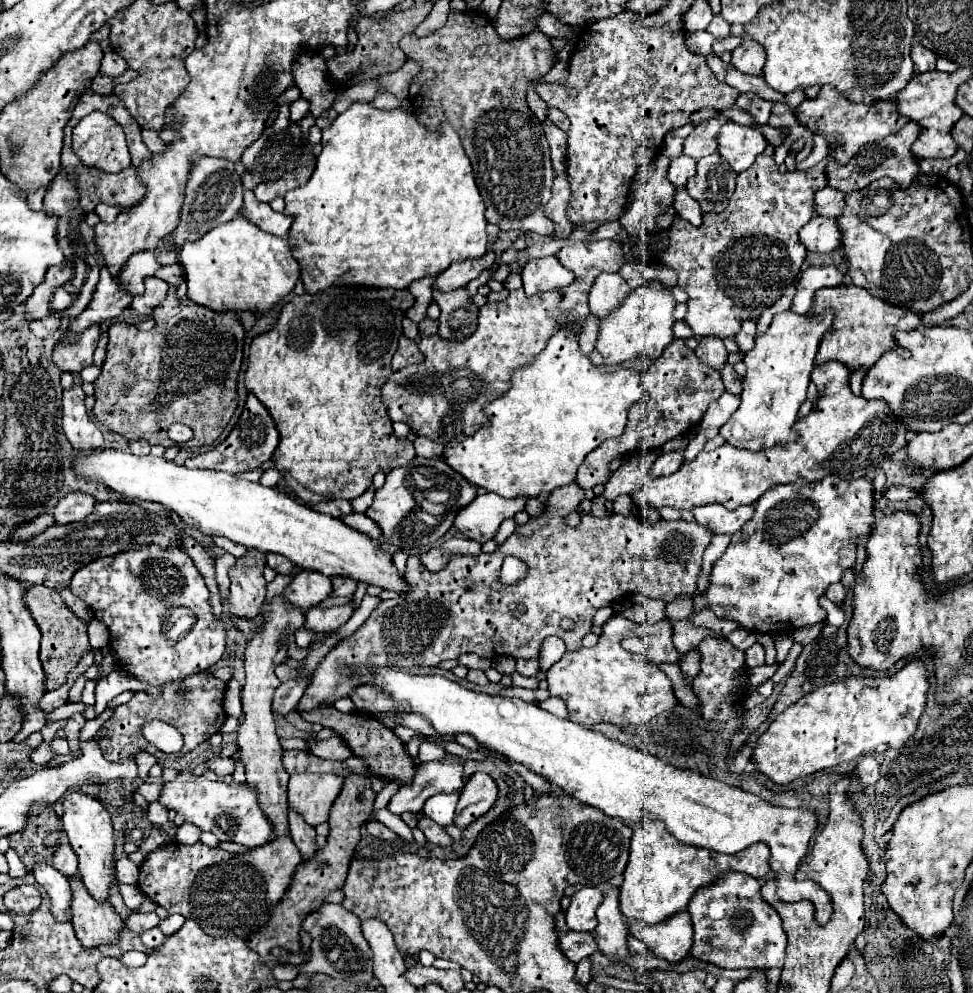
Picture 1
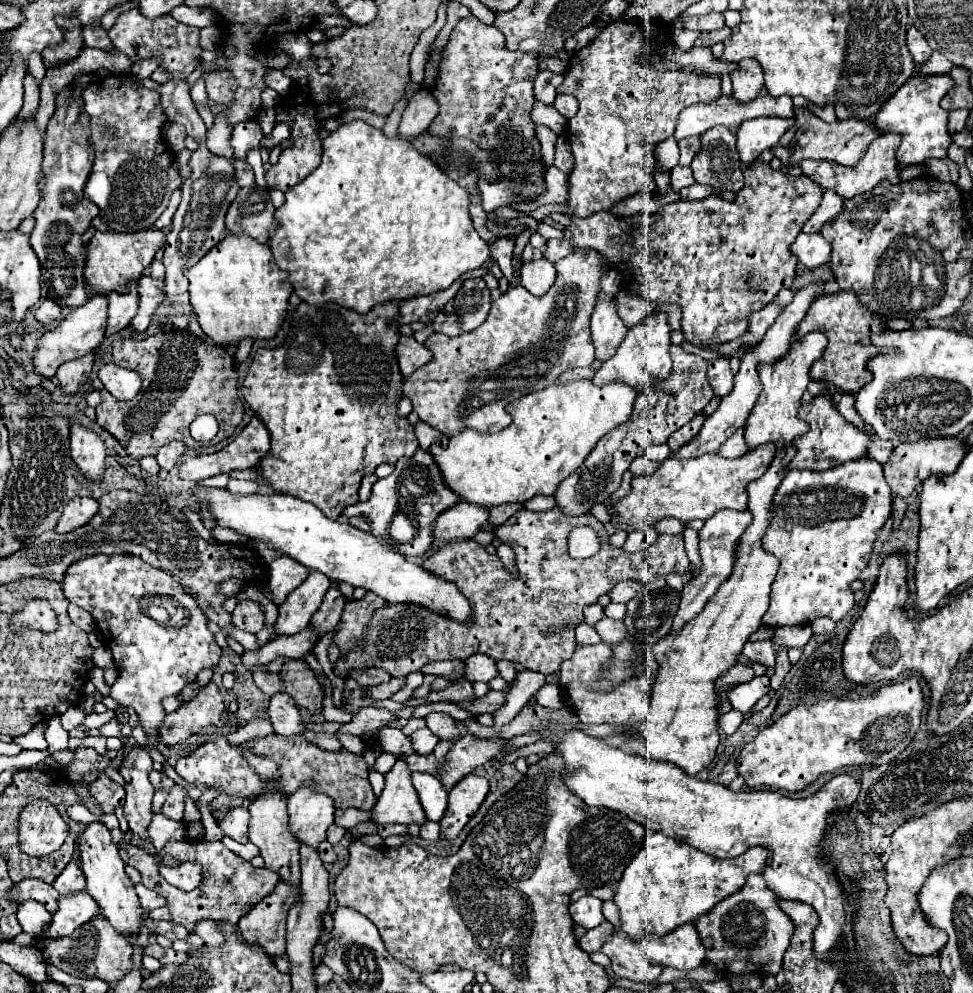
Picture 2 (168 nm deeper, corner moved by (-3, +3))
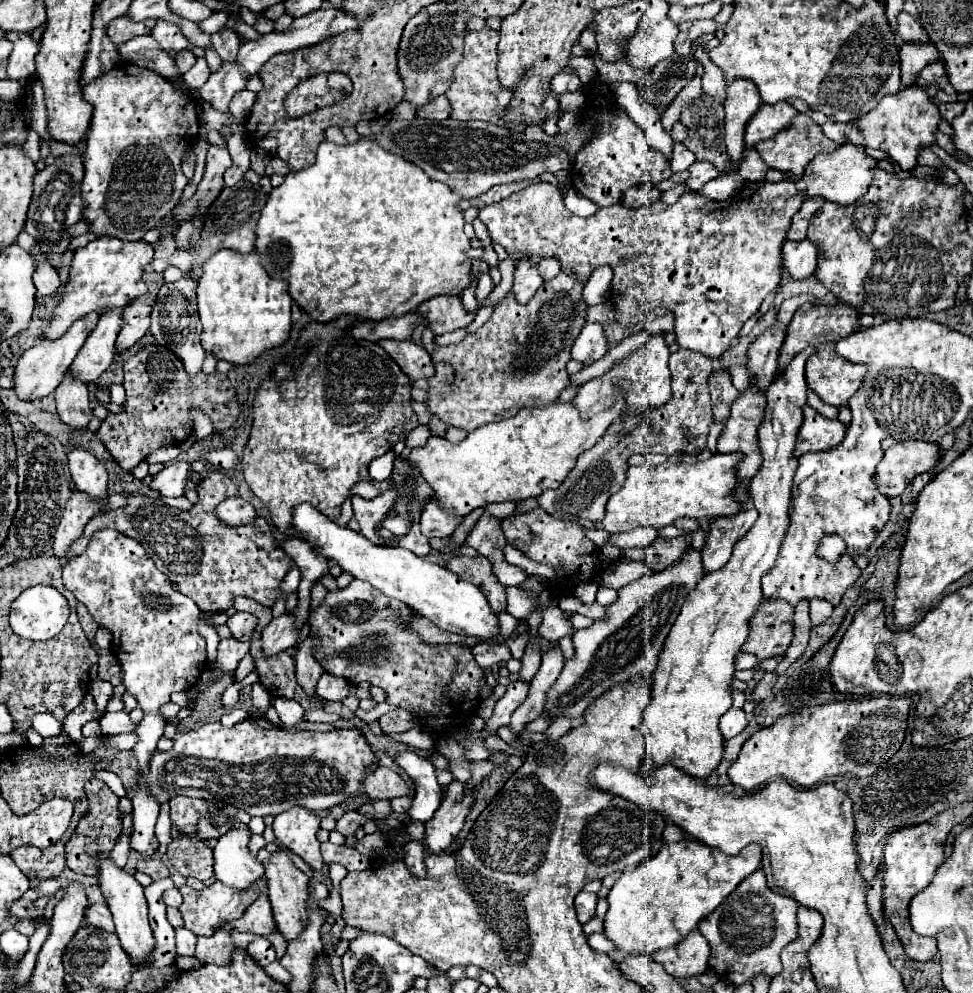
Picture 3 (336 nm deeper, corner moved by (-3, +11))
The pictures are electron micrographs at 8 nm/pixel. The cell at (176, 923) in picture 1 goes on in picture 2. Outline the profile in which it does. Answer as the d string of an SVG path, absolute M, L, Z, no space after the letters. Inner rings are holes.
M200 921L200 925L196 925L196 929L192 929L190 933L202 937L204 943L212 945L212 947L218 947L224 941L224 937L222 937L220 929L214 925L214 921Z

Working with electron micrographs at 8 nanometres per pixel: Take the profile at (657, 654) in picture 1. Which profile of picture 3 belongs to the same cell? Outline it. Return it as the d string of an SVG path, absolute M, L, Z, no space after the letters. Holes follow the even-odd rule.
M746 509L732 517L718 517L710 525L710 537L706 539L706 545L702 551L702 561L706 571L716 571L726 565L728 557L732 555L734 543L740 537L744 537L744 533L748 533L756 517L758 517L756 509Z

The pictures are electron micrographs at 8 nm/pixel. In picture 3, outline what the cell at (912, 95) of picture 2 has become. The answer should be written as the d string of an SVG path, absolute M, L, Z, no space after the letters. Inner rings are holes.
M936 85L904 87L904 89L900 89L900 93L896 93L892 97L884 97L884 101L880 101L880 105L876 105L876 109L872 109L870 113L866 113L862 119L858 119L854 123L826 121L820 127L826 137L830 137L832 141L836 141L840 145L852 143L852 145L860 145L860 147L882 149L890 155L892 161L896 161L896 165L902 171L910 171L916 165L918 151L924 147L930 147L930 143L934 143L934 131L938 129L938 121L940 121L940 113L934 103L934 95L936 95Z

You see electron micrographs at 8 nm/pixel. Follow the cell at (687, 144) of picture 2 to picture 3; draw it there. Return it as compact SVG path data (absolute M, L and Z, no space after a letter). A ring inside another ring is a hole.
M674 143L674 151L672 151L672 157L670 157L670 167L672 167L674 173L688 169L694 161L696 161L696 157L694 157L692 151L688 151L682 143Z

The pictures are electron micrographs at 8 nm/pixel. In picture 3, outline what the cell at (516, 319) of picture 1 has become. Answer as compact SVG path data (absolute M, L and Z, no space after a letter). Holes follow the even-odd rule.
M560 271L556 279L544 283L538 289L538 293L528 305L520 305L512 297L512 293L508 293L504 303L494 309L494 315L474 335L466 335L456 345L436 345L432 353L436 375L428 379L430 389L426 401L430 413L440 417L446 425L474 431L480 425L514 417L520 409L526 409L526 405L554 403L560 391L568 385L566 363L570 361L570 349L586 323L586 305L582 301L582 289L584 285L576 277L570 277L568 273Z

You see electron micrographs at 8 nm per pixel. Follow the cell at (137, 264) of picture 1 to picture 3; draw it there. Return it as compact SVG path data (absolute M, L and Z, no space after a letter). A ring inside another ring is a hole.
M110 309L100 315L96 329L88 335L84 347L72 361L68 373L78 381L94 383L114 361L114 343L122 325L122 309Z

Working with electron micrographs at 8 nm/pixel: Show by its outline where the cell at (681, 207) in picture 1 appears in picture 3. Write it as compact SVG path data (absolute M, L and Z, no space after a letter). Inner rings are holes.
M696 161L688 171L690 171L690 179L686 181L686 185L690 189L694 189L694 191L700 189L706 181L716 179L720 175L720 171L712 163L708 163L708 161Z

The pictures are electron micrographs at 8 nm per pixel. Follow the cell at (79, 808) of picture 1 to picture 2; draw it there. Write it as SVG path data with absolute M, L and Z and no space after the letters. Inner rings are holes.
M100 821L88 823L86 829L78 835L78 851L80 851L82 871L86 875L86 891L100 905L100 909L104 911L104 917L110 921L110 925L114 929L118 929L124 935L138 933L140 931L142 907L140 907L138 897L134 893L134 883L124 873L124 861L118 853L116 843L112 841L108 827Z

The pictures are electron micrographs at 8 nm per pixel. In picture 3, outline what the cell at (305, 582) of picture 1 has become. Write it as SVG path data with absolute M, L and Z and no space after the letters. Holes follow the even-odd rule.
M284 613L282 617L272 619L262 631L262 651L266 657L272 657L280 651L290 649L298 639L298 629L294 629L294 615Z

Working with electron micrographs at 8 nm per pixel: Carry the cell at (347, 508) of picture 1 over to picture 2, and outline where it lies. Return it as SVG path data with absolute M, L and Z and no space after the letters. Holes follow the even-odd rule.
M418 449L412 457L404 457L396 463L392 475L388 475L386 479L378 479L376 485L372 487L372 495L368 501L358 501L354 505L344 507L342 517L350 519L354 515L364 517L370 523L370 533L378 539L384 541L384 545L390 545L392 549L396 549L402 555L422 555L428 551L428 547L434 541L434 533L432 533L432 525L436 521L436 517L440 513L444 513L448 507L456 505L460 501L460 497L446 485L434 457L422 449ZM402 511L414 525L416 529L416 537L410 543L396 543L390 533L388 527L392 523L392 517Z

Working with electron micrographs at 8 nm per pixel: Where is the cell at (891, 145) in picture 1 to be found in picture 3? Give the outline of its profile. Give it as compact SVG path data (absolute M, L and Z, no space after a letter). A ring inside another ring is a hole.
M840 145L832 153L818 153L806 167L804 177L796 181L796 189L804 193L804 199L808 197L822 197L824 201L834 201L842 207L852 205L858 201L872 181L872 169L876 167L876 159L866 155L864 147L856 145Z

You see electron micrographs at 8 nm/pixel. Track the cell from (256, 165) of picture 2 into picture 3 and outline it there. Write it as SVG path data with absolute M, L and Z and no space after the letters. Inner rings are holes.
M360 139L356 145L334 145L330 141L324 141L318 147L316 161L312 167L306 167L302 171L288 173L284 183L280 187L274 187L268 195L268 201L260 213L260 219L256 223L256 251L260 253L260 263L268 271L272 279L284 279L290 285L292 299L300 305L302 311L310 315L312 321L328 323L334 321L338 315L352 315L366 321L378 321L384 317L402 317L404 313L414 311L420 303L438 297L438 295L460 295L470 285L470 259L464 255L464 251L470 247L468 237L464 235L464 217L458 211L460 197L440 181L432 181L422 169L416 165L404 161L402 157L396 157L394 153L384 151L376 141L372 139Z

